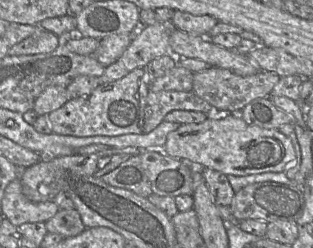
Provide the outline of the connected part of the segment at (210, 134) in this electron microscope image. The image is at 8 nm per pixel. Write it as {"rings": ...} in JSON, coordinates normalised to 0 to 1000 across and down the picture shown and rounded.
{"rings":[[[684,456],[645,496],[578,500],[534,544],[521,613],[639,681],[671,677],[722,710],[911,694],[946,637],[930,560],[891,520],[792,504],[767,464],[738,456]]]}

